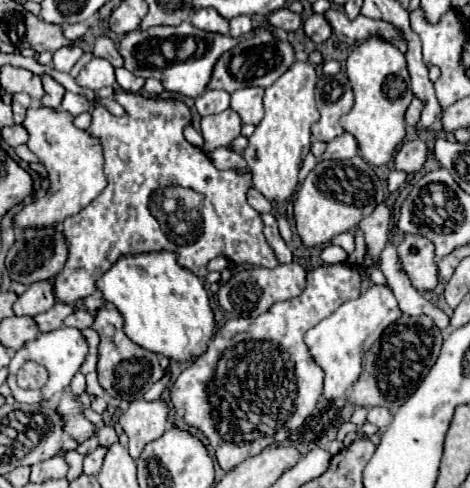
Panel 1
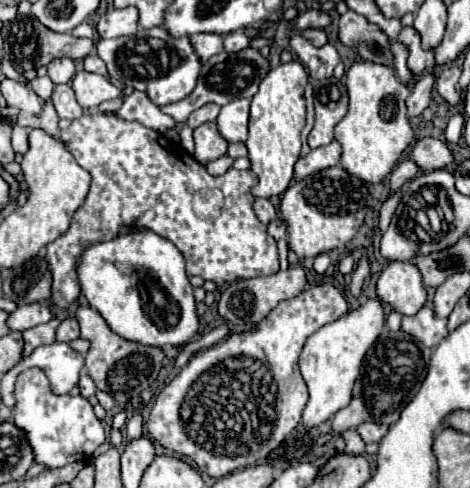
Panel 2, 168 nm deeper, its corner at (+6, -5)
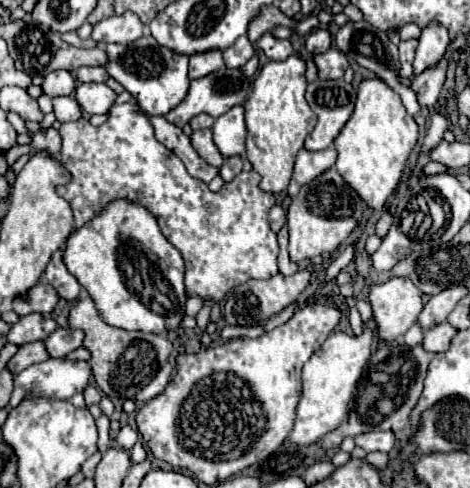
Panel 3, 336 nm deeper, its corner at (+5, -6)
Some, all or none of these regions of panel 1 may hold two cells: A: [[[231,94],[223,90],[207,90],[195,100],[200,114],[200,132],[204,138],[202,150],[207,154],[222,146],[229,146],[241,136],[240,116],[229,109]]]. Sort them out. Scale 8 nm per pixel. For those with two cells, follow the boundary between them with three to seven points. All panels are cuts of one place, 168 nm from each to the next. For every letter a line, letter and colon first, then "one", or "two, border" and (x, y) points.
A: two, border (228, 108), (221, 112), (201, 117)

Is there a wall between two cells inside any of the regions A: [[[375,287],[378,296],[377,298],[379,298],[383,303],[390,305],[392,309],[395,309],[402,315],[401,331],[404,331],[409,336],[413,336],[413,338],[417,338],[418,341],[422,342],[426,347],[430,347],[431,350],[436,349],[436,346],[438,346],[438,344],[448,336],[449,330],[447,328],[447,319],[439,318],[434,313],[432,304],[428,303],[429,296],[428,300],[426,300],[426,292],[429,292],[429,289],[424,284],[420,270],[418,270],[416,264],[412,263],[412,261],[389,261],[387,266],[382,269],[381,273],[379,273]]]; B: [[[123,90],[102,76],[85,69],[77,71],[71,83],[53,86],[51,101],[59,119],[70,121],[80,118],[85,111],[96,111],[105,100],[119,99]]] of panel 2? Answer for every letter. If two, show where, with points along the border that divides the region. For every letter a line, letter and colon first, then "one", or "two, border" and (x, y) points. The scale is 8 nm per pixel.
A: two, border (428, 303), (424, 304), (415, 313), (402, 315)
B: two, border (71, 83), (70, 86), (73, 89), (75, 99), (85, 110)

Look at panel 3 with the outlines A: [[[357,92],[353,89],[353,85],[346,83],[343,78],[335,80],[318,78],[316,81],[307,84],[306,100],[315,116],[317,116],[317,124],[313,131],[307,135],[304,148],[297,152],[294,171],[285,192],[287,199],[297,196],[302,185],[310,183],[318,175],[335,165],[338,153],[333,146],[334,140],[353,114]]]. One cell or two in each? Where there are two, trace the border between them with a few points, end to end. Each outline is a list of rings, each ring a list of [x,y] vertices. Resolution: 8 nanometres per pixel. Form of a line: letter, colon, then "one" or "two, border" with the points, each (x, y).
A: two, border (332, 146), (321, 150), (303, 148)

